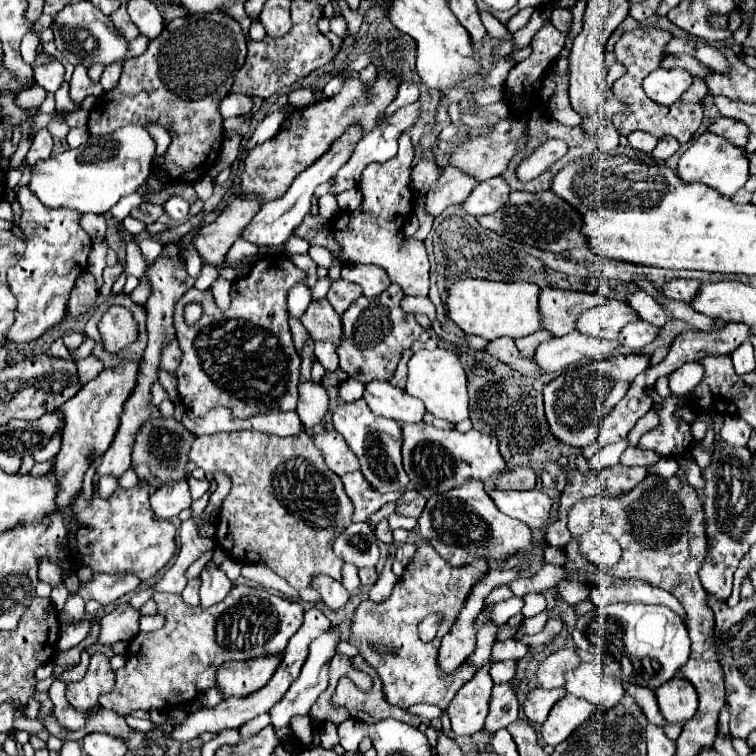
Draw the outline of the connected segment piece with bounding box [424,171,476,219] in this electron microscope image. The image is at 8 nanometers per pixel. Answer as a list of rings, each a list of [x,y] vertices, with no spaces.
[[[444,171],[426,193],[426,213],[436,219],[450,205],[464,203],[474,185],[474,179],[460,175],[460,171]]]

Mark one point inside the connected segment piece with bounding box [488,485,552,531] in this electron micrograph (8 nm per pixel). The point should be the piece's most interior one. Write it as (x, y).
(533, 507)

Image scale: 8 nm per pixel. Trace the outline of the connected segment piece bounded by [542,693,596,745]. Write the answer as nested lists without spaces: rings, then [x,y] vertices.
[[[566,693],[548,713],[548,719],[542,725],[542,737],[548,745],[562,743],[580,723],[594,715],[596,707],[584,699],[578,699]]]

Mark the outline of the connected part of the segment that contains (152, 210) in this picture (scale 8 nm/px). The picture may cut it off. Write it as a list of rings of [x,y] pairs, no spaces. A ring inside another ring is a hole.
[[[142,203],[142,205],[138,205],[136,209],[132,209],[132,211],[130,211],[130,217],[134,217],[134,219],[140,219],[140,221],[144,221],[144,223],[148,225],[148,223],[154,223],[154,221],[158,221],[158,217],[160,217],[162,213],[164,213],[164,211],[162,211],[162,207],[160,207],[160,205]]]

